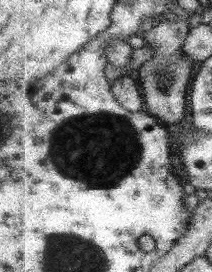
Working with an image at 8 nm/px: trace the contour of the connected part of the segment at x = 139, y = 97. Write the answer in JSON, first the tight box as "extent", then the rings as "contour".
{"extent":[113,17,193,124],"contour":[[[165,17],[155,29],[144,33],[145,40],[150,46],[155,46],[153,58],[145,62],[134,76],[121,76],[113,82],[114,93],[121,104],[133,112],[147,110],[164,123],[180,124],[187,116],[189,104],[189,88],[193,78],[193,59],[185,55],[185,42],[192,32],[189,19],[183,17]]]}

